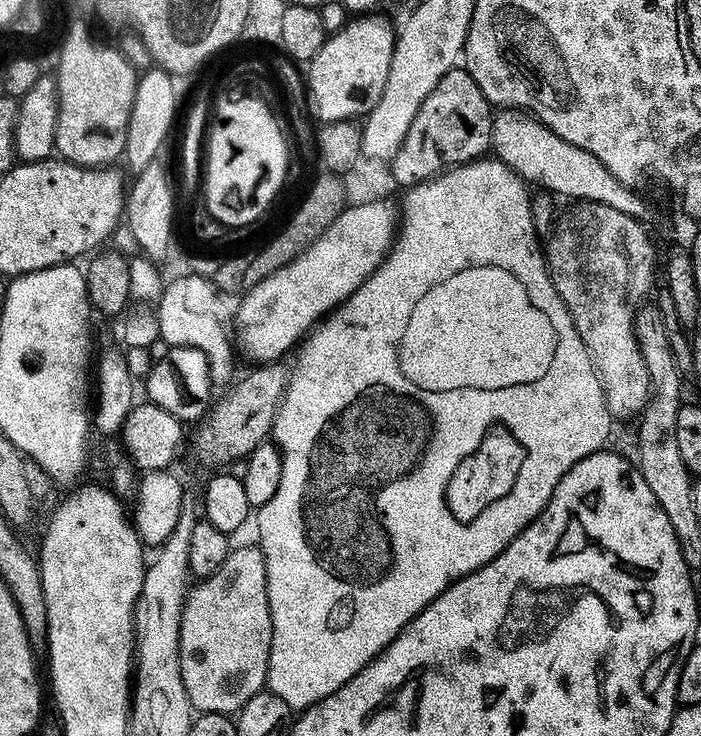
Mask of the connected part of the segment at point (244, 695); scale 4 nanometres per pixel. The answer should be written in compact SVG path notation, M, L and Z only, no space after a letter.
M259 547L228 553L219 572L187 589L181 612L180 662L182 683L197 713L239 713L268 679L272 619L266 590L266 566Z

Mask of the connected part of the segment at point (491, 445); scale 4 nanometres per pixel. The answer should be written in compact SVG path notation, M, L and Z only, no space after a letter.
M502 426L489 429L482 442L475 448L474 454L468 455L459 463L458 469L447 483L447 508L454 518L463 524L479 519L486 506L492 505L513 488L514 482L520 477L523 461L524 448L512 432Z

